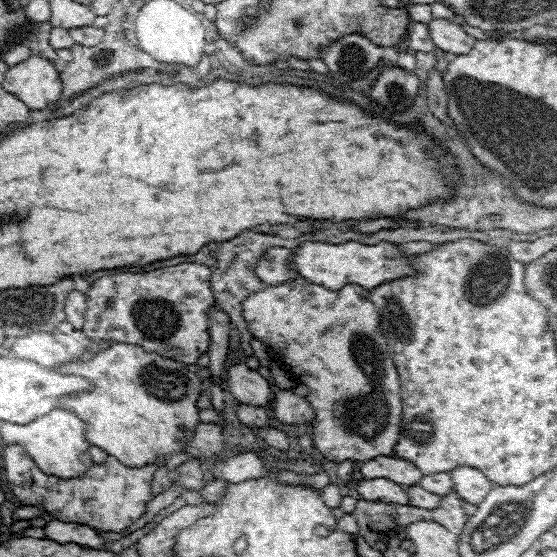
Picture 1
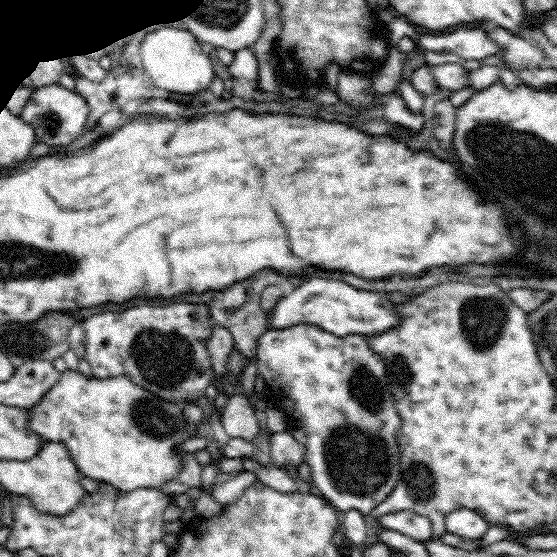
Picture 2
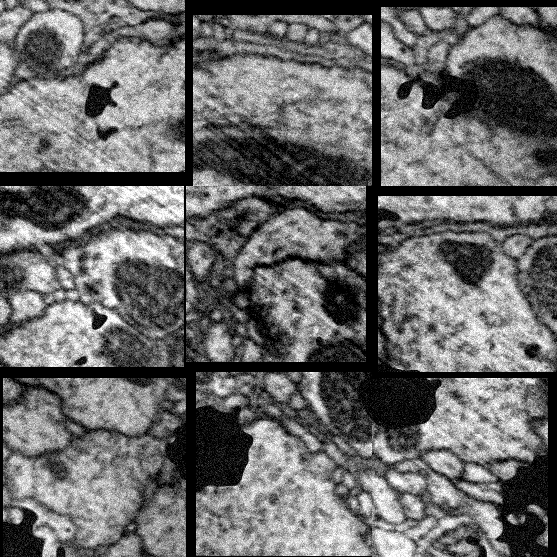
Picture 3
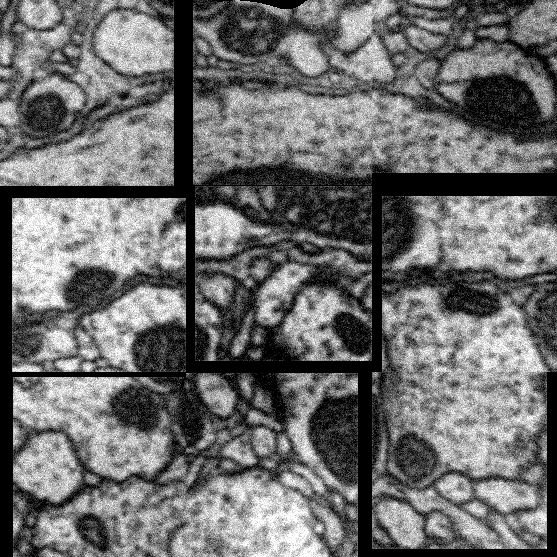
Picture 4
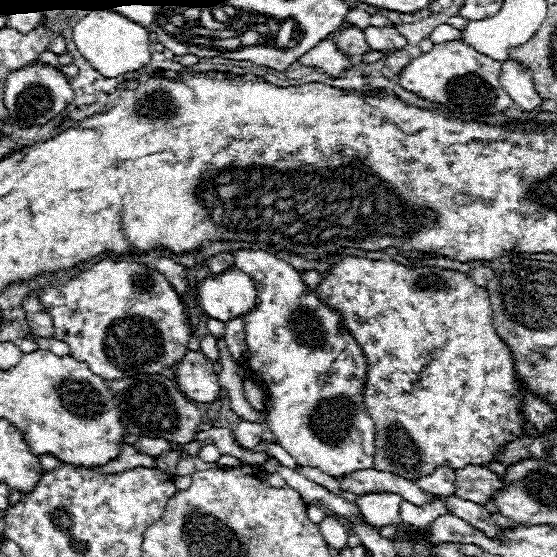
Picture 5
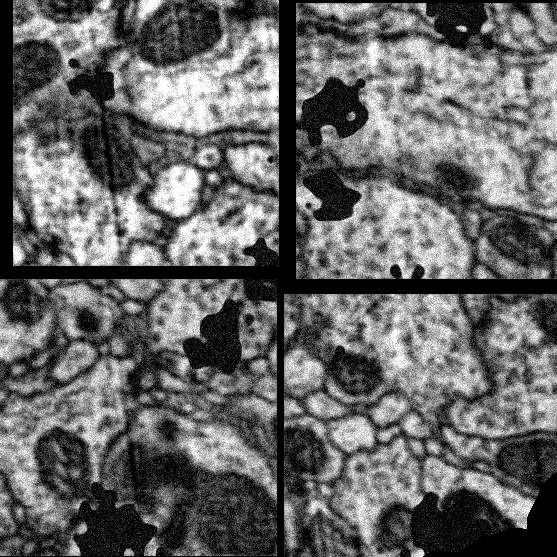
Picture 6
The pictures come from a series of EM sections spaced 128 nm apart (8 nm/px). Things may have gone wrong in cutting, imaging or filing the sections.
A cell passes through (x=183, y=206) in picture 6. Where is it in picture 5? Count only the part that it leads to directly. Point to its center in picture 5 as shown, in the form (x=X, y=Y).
(x=230, y=296)

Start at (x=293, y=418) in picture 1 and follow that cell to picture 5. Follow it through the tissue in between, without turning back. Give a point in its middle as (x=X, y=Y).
(x=249, y=434)

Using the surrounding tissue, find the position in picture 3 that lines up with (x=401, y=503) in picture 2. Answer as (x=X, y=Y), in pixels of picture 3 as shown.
(x=387, y=451)

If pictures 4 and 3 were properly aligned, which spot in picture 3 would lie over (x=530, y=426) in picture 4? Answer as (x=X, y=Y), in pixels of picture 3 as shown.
(x=516, y=398)

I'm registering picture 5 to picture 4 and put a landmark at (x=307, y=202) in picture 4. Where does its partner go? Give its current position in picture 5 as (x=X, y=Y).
(x=272, y=208)

